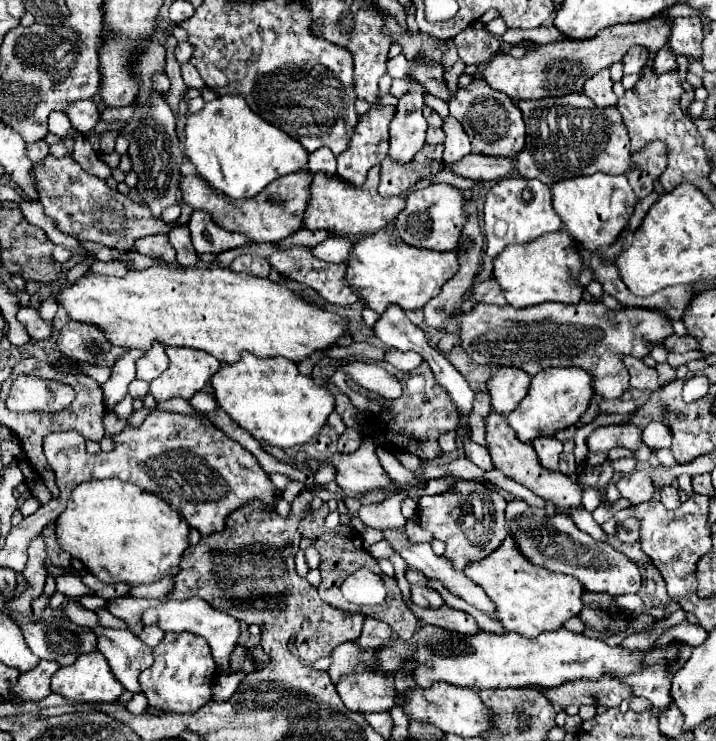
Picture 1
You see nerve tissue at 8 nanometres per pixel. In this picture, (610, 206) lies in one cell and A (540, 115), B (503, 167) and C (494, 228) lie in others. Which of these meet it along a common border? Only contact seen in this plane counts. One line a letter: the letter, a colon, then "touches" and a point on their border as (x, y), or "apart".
A: touches (588, 175)
B: apart
C: touches (554, 209)

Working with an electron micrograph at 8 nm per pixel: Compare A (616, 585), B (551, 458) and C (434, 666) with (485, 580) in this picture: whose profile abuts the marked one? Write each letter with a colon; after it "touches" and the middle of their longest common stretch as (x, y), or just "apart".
A: touches (542, 565)
B: apart
C: touches (535, 636)

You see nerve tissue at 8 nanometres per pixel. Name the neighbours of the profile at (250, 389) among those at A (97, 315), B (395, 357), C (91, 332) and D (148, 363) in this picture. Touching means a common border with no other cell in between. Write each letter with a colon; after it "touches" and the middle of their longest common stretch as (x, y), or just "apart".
A: touches (260, 357)
B: apart
C: apart
D: apart

